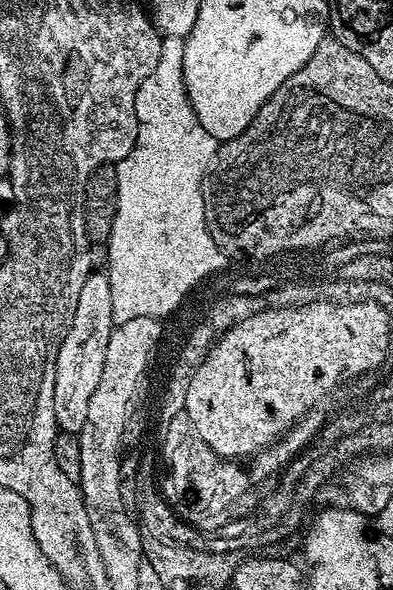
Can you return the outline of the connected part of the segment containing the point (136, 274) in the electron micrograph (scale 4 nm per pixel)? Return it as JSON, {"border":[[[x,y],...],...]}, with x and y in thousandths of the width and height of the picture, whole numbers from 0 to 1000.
{"border":[[[417,59],[410,97],[389,124],[379,124],[379,131],[359,137],[359,151],[349,151],[349,239],[328,266],[303,271],[293,286],[303,319],[288,388],[267,414],[267,458],[288,497],[295,549],[405,527],[443,531],[453,525],[445,507],[455,507],[527,453],[557,453],[557,446],[567,446],[567,439],[557,439],[565,422],[537,414],[519,392],[514,346],[499,329],[506,298],[552,239],[522,225],[522,212],[511,212],[501,192],[491,192],[471,151],[468,103],[466,66]]]}

